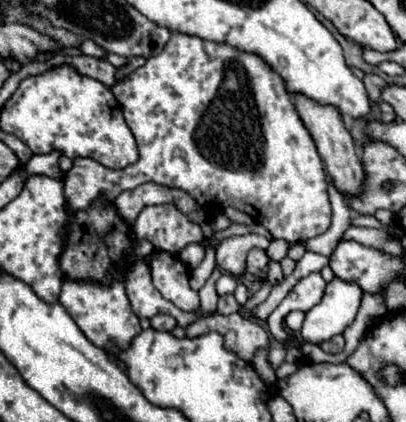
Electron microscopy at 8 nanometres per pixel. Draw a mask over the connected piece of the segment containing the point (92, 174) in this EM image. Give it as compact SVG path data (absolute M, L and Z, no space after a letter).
M173 32L171 40L167 42L165 50L157 56L147 58L147 62L133 70L129 76L125 76L125 80L119 80L113 88L115 98L119 100L121 108L123 108L123 116L125 122L129 126L129 130L133 132L135 140L137 140L137 148L139 148L139 160L135 164L129 164L121 170L111 170L111 168L103 168L103 164L99 164L91 158L76 158L73 161L73 167L65 174L65 198L67 204L71 206L71 210L81 210L87 208L99 194L105 194L105 198L109 202L113 202L119 192L123 190L131 190L137 188L139 184L145 182L155 182L155 184L163 184L169 188L181 188L187 194L191 194L201 206L217 206L219 210L233 206L241 212L247 212L255 222L259 222L261 226L265 226L273 238L281 238L287 242L299 242L299 240L309 240L315 238L319 234L323 234L329 224L331 224L331 204L329 204L329 196L327 196L327 182L325 182L325 172L323 172L323 162L321 156L315 148L315 142L309 134L309 130L305 128L305 124L301 122L289 92L285 90L285 82L281 80L281 76L277 76L277 72L273 72L273 68L269 68L269 64L265 64L265 60L261 60L261 56L253 56L253 52L243 52L239 48L233 48L231 44L217 44L211 40L201 40L189 34L181 34L181 32Z

